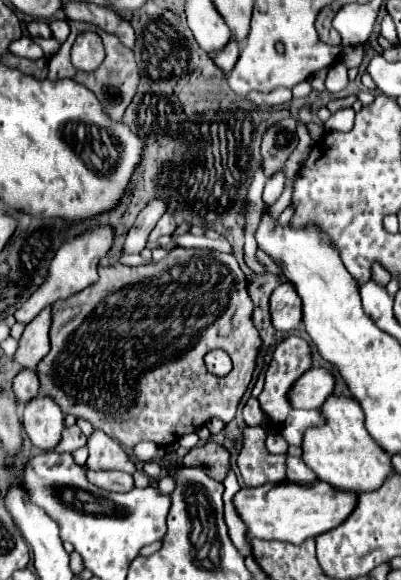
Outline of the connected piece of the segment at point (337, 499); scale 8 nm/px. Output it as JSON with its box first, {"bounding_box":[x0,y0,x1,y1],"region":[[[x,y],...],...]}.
{"bounding_box":[234,481,358,545],"region":[[[314,481],[308,485],[300,483],[266,483],[260,487],[244,487],[236,493],[234,505],[246,523],[248,541],[258,539],[276,539],[300,545],[310,537],[318,537],[348,519],[356,509],[358,493],[340,491],[324,481]]]}

